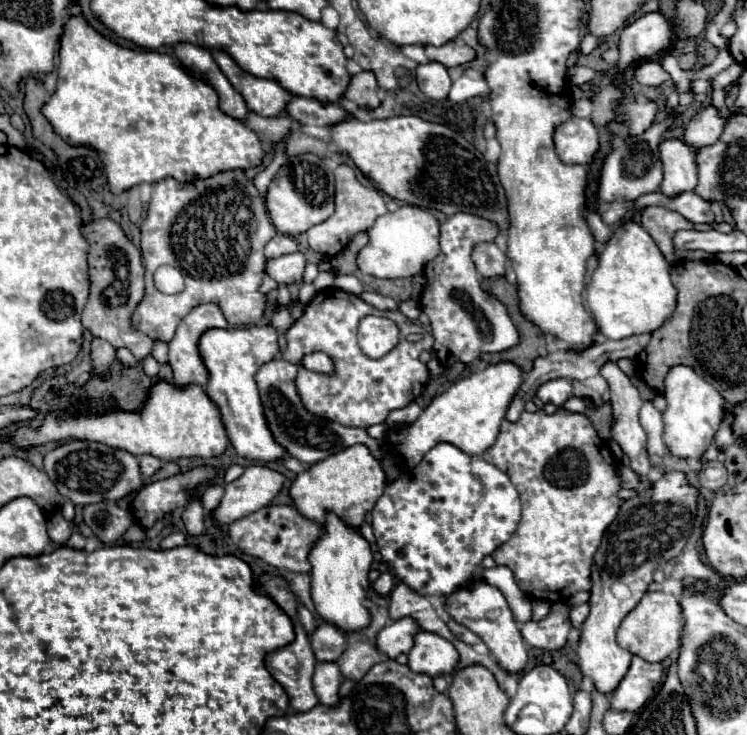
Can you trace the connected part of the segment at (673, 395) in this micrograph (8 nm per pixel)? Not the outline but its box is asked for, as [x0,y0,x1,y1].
[662,365,724,459]

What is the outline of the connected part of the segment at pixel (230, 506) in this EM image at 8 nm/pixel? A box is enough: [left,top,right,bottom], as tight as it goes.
[214,465,286,525]

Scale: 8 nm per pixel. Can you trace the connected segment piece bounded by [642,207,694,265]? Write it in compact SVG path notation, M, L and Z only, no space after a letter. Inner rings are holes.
M646 207L642 211L642 227L650 233L650 237L656 241L658 249L662 249L662 255L666 257L668 265L674 265L678 259L674 255L672 237L680 229L692 229L694 225L686 221L680 213L674 213L666 207Z

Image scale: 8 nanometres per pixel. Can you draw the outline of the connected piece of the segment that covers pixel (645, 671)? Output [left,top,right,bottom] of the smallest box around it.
[610,655,664,711]

